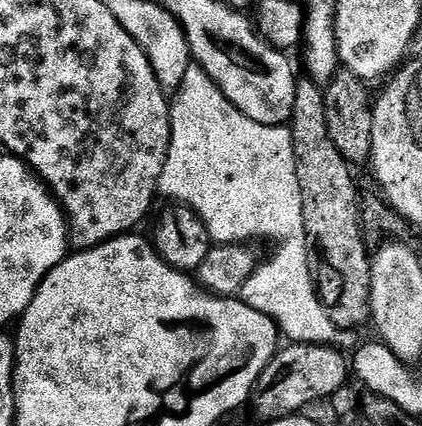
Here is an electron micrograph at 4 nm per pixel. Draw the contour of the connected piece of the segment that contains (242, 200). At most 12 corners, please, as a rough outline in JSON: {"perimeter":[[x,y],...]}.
{"perimeter":[[191,64],[160,197],[217,244],[274,242],[239,295],[333,344],[309,266],[293,131]]}

